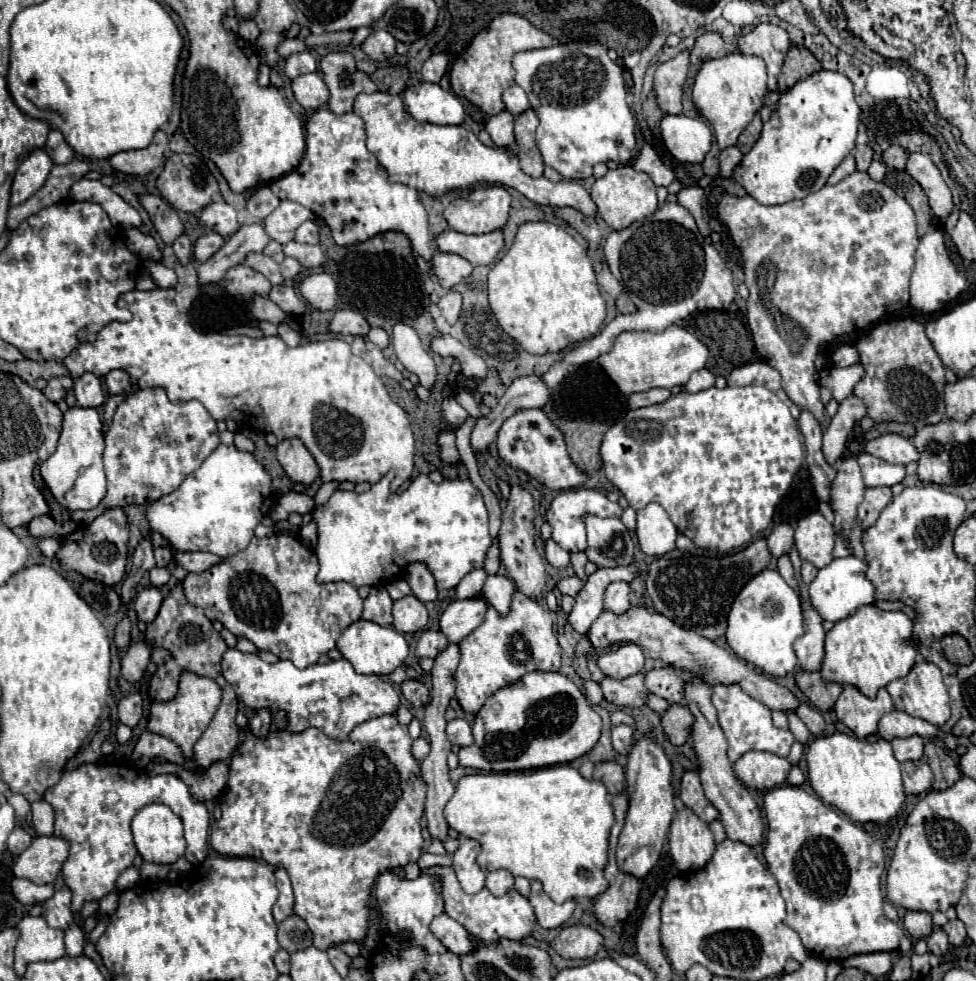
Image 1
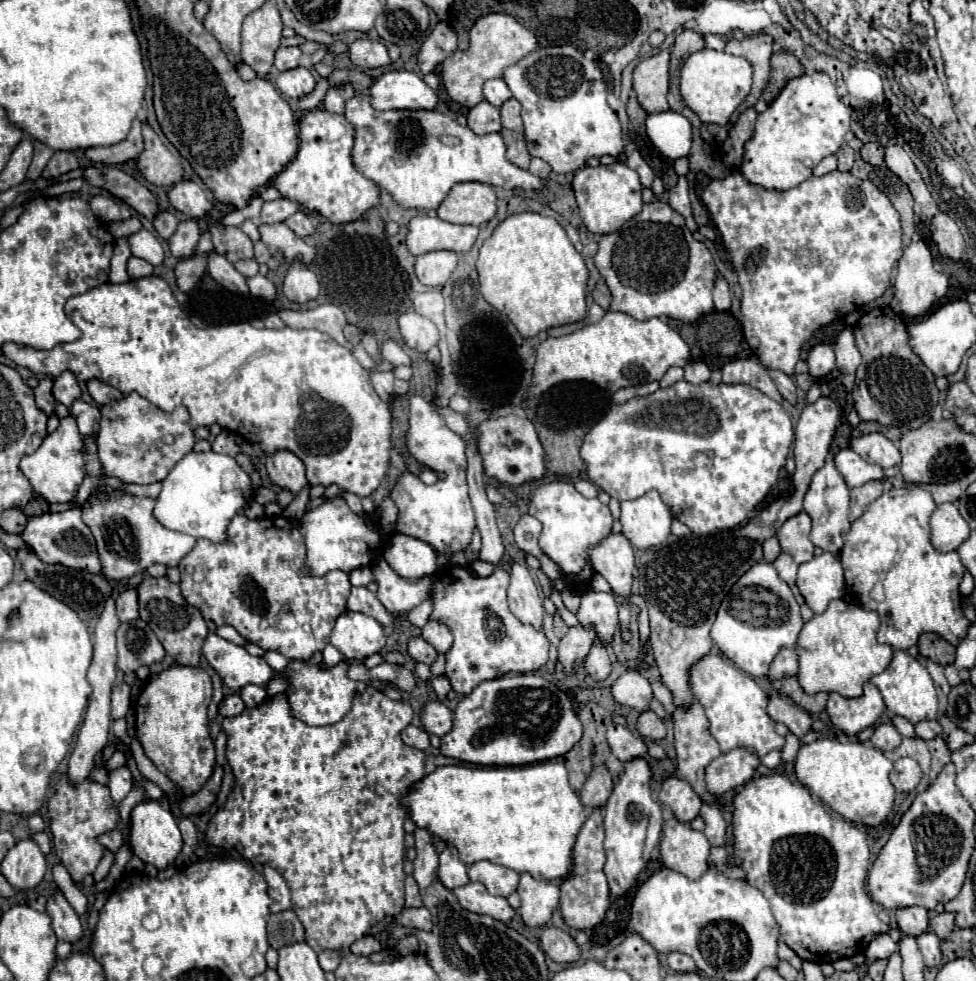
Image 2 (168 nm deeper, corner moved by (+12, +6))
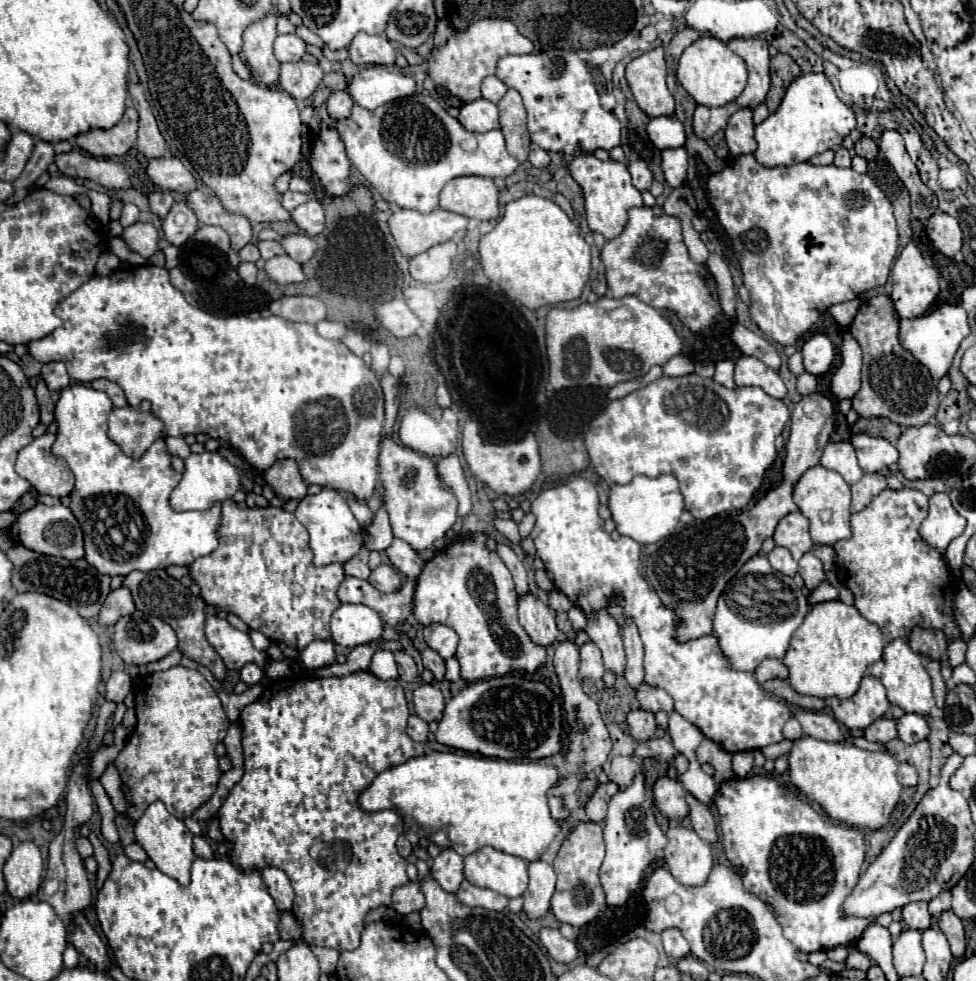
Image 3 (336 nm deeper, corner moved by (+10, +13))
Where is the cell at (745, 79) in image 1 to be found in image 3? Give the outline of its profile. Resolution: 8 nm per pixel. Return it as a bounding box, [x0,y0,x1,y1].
[676,37,748,107]

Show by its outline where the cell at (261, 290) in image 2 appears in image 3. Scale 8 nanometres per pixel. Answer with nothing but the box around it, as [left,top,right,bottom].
[238,263,258,285]

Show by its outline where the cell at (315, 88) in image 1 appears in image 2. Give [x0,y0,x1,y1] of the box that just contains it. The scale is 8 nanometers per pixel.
[276,66,316,98]

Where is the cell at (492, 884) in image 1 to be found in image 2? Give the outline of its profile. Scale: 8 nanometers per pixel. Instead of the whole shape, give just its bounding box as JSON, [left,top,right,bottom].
[468,860,520,898]

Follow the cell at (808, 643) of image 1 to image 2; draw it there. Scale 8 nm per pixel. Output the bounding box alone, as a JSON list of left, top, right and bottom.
[768,648,798,680]

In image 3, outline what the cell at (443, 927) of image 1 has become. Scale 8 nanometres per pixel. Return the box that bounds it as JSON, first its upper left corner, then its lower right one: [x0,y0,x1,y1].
[392,883,424,915]

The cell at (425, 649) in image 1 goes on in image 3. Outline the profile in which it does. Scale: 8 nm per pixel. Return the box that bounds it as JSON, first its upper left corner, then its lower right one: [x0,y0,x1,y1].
[422,647,444,681]

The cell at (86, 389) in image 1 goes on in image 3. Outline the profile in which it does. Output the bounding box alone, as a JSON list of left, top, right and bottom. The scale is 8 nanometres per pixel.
[42,363,70,391]

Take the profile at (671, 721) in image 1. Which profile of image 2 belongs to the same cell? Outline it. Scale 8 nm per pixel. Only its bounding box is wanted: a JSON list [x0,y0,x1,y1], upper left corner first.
[636,710,666,742]

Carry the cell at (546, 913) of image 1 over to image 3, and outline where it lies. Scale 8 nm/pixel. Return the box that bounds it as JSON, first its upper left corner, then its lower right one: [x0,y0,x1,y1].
[522,861,556,919]

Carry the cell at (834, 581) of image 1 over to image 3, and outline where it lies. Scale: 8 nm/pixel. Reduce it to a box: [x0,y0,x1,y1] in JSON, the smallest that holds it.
[798,551,828,591]

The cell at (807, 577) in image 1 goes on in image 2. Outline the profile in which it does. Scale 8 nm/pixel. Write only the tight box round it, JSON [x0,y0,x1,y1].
[772,554,798,586]

